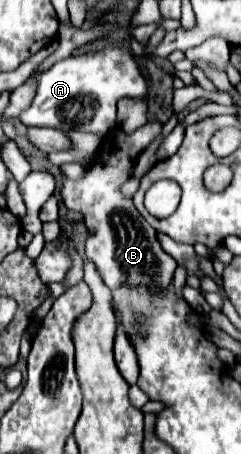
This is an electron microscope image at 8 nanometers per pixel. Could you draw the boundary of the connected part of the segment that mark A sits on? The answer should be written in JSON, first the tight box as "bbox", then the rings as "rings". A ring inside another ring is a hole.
{"bbox":[18,48,146,138],"rings":[[[104,48],[100,52],[68,56],[46,72],[36,74],[36,94],[18,120],[24,126],[50,126],[80,132],[94,132],[104,138],[116,126],[116,102],[120,98],[146,98],[146,80],[128,50]]]}

